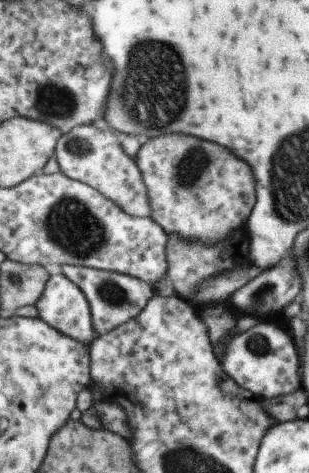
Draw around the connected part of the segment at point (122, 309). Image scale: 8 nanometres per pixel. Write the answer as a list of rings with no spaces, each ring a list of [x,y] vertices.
[[[80,265],[60,266],[54,271],[69,278],[86,296],[92,310],[92,325],[96,335],[103,335],[140,314],[154,295],[152,286],[139,278]]]

